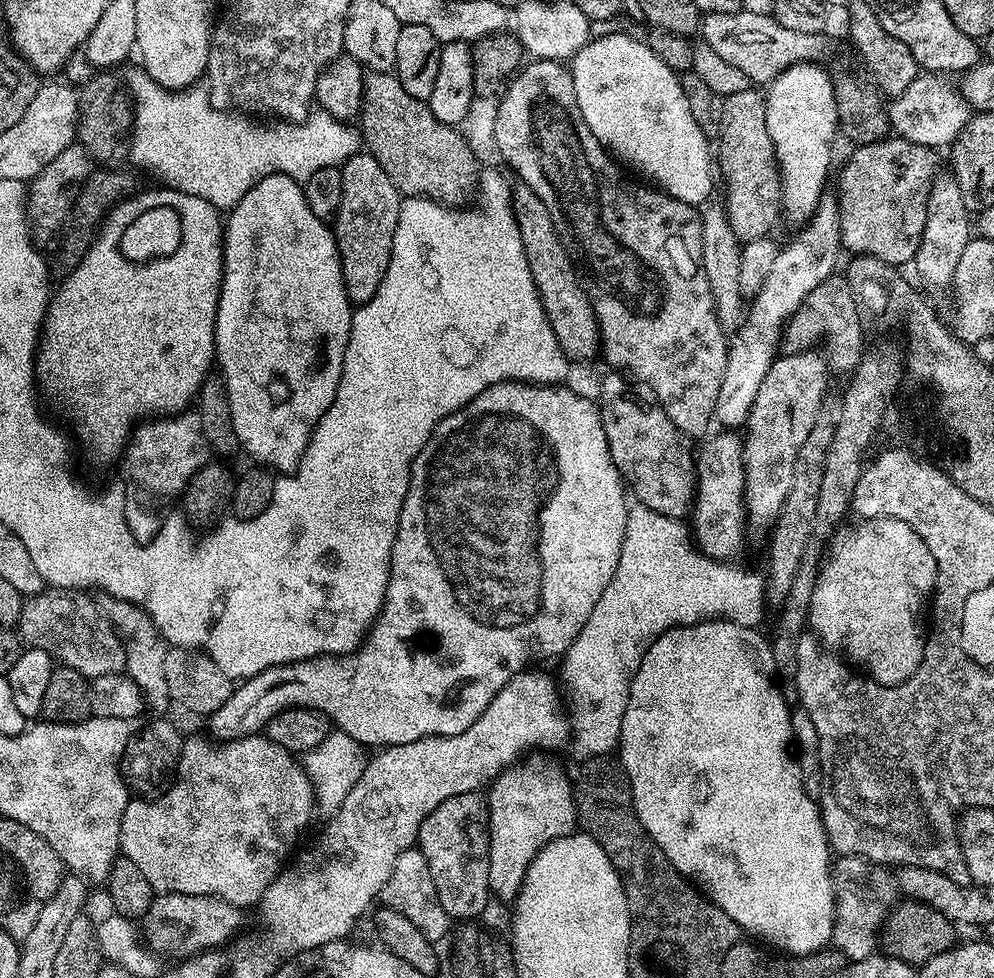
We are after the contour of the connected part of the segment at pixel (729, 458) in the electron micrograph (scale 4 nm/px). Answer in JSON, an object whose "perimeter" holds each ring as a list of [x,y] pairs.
{"perimeter":[[[732,430],[717,431],[713,440],[703,441],[704,449],[699,449],[696,460],[696,494],[692,511],[690,513],[691,531],[694,533],[694,543],[705,556],[711,556],[713,560],[731,561],[732,556],[740,552],[744,544],[744,532],[746,533],[746,513],[744,511],[744,446],[741,437]]]}

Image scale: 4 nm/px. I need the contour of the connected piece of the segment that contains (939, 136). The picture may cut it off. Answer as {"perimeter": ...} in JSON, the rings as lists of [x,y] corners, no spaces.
{"perimeter":[[[919,74],[909,88],[887,105],[891,131],[904,140],[933,150],[947,149],[969,124],[970,109],[955,83],[947,84],[940,74]]]}

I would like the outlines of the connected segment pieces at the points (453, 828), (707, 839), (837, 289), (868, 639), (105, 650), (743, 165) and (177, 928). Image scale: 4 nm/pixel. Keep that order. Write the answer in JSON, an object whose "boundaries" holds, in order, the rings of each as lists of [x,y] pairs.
{"boundaries":[[[[467,792],[446,798],[438,810],[434,810],[422,822],[418,837],[420,853],[426,858],[426,866],[430,866],[430,874],[434,878],[434,886],[438,890],[438,902],[442,902],[442,910],[456,922],[472,922],[484,912],[490,901],[490,838],[488,837],[488,801],[480,792]]],[[[701,620],[699,624],[687,624],[681,628],[671,628],[669,632],[664,632],[657,638],[655,647],[657,649],[664,648],[664,652],[656,652],[655,647],[648,648],[646,654],[642,658],[642,666],[638,666],[638,670],[634,674],[634,682],[630,686],[630,694],[626,702],[626,714],[622,714],[622,730],[620,731],[620,743],[618,745],[618,759],[624,773],[628,776],[630,782],[630,790],[632,791],[632,801],[634,802],[634,810],[638,814],[638,818],[642,822],[642,826],[646,830],[646,834],[650,834],[652,841],[658,846],[658,850],[662,850],[662,854],[666,854],[666,858],[678,869],[683,876],[687,878],[695,887],[699,888],[713,904],[717,904],[722,910],[726,910],[726,914],[730,914],[730,918],[734,918],[734,922],[745,933],[748,932],[752,936],[761,936],[765,940],[765,945],[771,946],[773,949],[779,950],[781,953],[790,956],[811,956],[821,950],[829,947],[832,938],[832,927],[836,921],[836,891],[832,889],[832,861],[834,853],[828,842],[828,835],[824,829],[824,819],[820,817],[820,810],[817,801],[814,799],[813,793],[808,792],[804,788],[804,778],[800,774],[800,766],[797,757],[794,755],[790,745],[794,740],[794,729],[792,727],[792,712],[788,704],[784,701],[784,696],[780,693],[776,667],[774,666],[774,658],[772,657],[772,646],[769,637],[763,636],[763,631],[755,628],[747,628],[746,626],[738,626],[729,620]]],[[[833,274],[823,280],[798,306],[796,313],[791,316],[784,326],[782,348],[785,353],[798,352],[816,346],[824,336],[828,343],[826,359],[833,369],[845,374],[855,372],[860,364],[860,358],[866,351],[866,332],[860,328],[857,311],[854,308],[853,295],[850,286],[843,275]]],[[[874,518],[873,520],[860,520],[857,525],[857,528],[848,528],[845,532],[837,531],[826,549],[826,555],[820,566],[820,575],[816,579],[816,585],[812,591],[812,597],[808,606],[808,624],[813,635],[829,651],[843,654],[851,665],[862,669],[871,679],[876,680],[880,684],[894,686],[910,679],[914,674],[914,670],[918,670],[918,666],[924,657],[926,609],[929,607],[936,591],[936,563],[934,562],[934,554],[930,554],[930,546],[926,546],[926,542],[922,542],[922,538],[915,530],[910,526],[906,526],[906,522],[901,520]]],[[[45,590],[27,597],[20,610],[19,635],[27,647],[46,650],[46,654],[50,654],[57,665],[78,670],[78,674],[83,676],[95,678],[115,672],[123,673],[124,645],[122,637],[102,608],[99,608],[88,596],[91,595],[81,594],[76,590]]],[[[750,86],[742,94],[724,97],[724,125],[718,141],[718,172],[724,175],[724,192],[730,227],[741,242],[769,235],[782,216],[780,168],[776,164],[774,142],[766,130],[764,96]]],[[[166,892],[153,899],[150,910],[142,917],[142,939],[161,957],[191,958],[201,952],[219,949],[219,944],[227,945],[233,939],[231,936],[243,926],[244,915],[235,904],[217,896]]]]}

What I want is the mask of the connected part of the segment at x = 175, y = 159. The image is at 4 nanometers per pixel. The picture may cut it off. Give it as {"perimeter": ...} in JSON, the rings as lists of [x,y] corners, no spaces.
{"perimeter":[[[135,66],[126,75],[126,87],[128,95],[132,98],[132,130],[130,133],[130,160],[136,163],[138,167],[145,168],[148,172],[153,172],[157,176],[161,185],[175,188],[178,192],[186,194],[194,194],[198,198],[206,198],[206,202],[210,202],[214,207],[221,210],[231,210],[244,195],[247,194],[253,186],[262,178],[266,178],[270,174],[286,174],[290,178],[301,182],[310,178],[310,174],[314,174],[314,170],[322,170],[326,166],[339,166],[348,160],[351,156],[355,156],[362,148],[362,137],[355,127],[349,126],[343,120],[335,120],[332,115],[323,110],[309,111],[308,117],[299,122],[276,122],[273,128],[263,128],[260,124],[255,124],[252,120],[243,120],[243,115],[237,114],[232,110],[221,110],[215,108],[212,99],[208,97],[207,87],[193,86],[190,88],[181,88],[173,90],[164,88],[158,82],[154,82],[154,78],[150,78],[150,74],[145,72],[143,67]]]}

